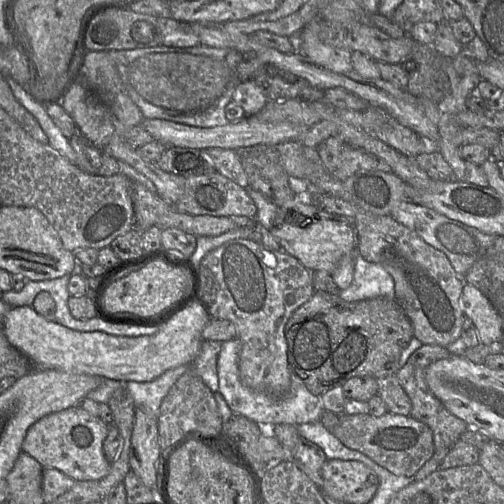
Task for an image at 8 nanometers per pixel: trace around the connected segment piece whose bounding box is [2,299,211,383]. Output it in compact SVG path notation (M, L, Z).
M200 299L176 313L154 335L115 336L101 331L81 332L49 321L33 307L12 307L3 317L2 330L9 343L24 354L33 369L57 369L104 379L150 382L170 369L191 364L198 356L202 331L211 317Z

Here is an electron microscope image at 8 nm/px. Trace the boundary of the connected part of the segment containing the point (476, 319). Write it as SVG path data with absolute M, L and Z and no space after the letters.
M465 283L461 295L461 307L466 317L473 322L480 343L490 345L500 342L503 336L503 321L490 300L476 287Z

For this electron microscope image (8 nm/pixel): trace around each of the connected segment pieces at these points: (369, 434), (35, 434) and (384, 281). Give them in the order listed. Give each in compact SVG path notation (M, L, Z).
M324 410L320 422L346 447L361 452L395 475L413 477L435 452L432 430L410 415L387 412L375 417L369 413L348 415Z
M80 405L48 414L35 422L26 433L22 452L38 461L43 468L55 468L75 481L99 481L108 475L111 463L106 459L103 442L109 425Z
M355 253L353 281L347 289L339 291L339 297L347 302L377 297L395 299L394 286L393 277L381 265Z

